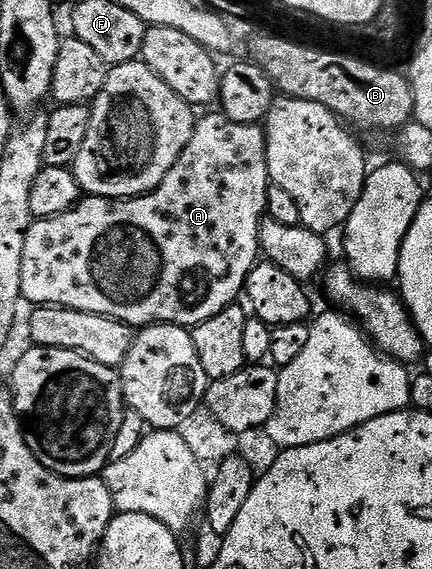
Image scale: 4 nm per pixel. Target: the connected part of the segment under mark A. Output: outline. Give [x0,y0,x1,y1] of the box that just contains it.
[21,114,271,330]

